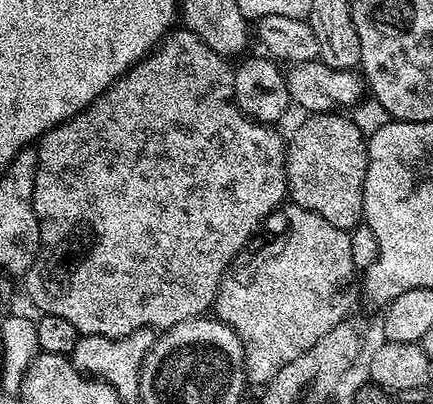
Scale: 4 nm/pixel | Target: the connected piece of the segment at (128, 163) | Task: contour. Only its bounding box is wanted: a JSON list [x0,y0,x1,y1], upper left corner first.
[23,27,288,337]

